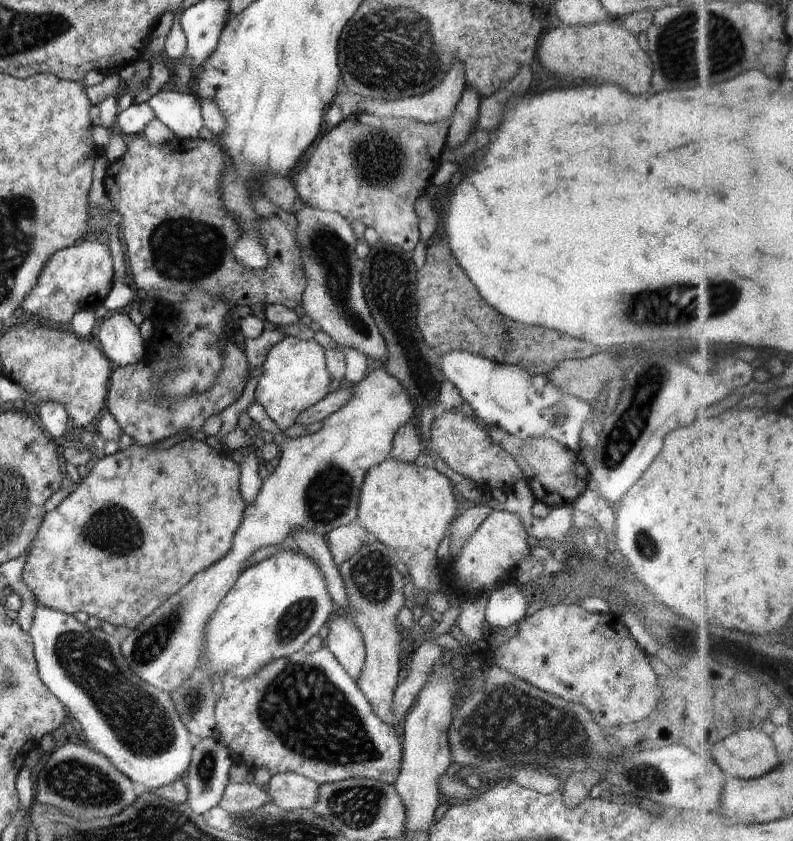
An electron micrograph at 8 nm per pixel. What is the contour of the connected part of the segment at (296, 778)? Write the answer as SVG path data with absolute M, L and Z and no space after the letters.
M297 773L272 775L265 787L272 803L286 811L312 809L320 784Z

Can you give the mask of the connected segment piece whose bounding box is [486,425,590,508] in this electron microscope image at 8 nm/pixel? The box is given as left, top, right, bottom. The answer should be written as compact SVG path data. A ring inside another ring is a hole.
M488 425L486 428L490 439L498 444L505 452L508 452L518 464L523 474L523 480L527 482L533 500L544 502L546 506L566 507L573 505L576 498L583 494L588 487L590 474L580 456L564 446L560 446L552 438L526 438L523 440L502 428Z

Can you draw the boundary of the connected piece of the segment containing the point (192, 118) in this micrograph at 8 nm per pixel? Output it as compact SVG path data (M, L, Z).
M159 91L147 104L176 140L197 138L203 127L199 100L186 92Z

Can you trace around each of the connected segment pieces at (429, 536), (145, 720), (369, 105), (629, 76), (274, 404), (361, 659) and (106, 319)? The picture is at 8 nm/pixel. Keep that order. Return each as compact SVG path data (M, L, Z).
M389 458L384 460L380 466L372 468L364 476L362 490L360 490L357 523L369 535L392 548L392 551L399 557L399 561L408 567L408 573L414 581L414 590L417 594L425 591L434 593L441 589L442 579L432 570L437 562L435 559L437 549L445 537L448 525L461 509L459 498L456 498L456 495L451 481L444 474L437 472L433 466L417 466L415 463L404 464L404 462L396 462L396 460Z
M35 604L30 637L33 652L42 682L61 704L69 717L76 723L78 736L92 744L97 753L104 754L114 767L129 780L141 783L153 790L164 788L176 780L183 779L190 768L195 740L174 710L168 694L142 682L134 672L130 672L124 662L121 644L101 628L90 630L86 624L78 622L73 615L65 614Z
M454 60L452 64L454 65L450 66L450 70L446 72L444 80L440 80L440 84L438 84L436 88L432 88L430 92L420 94L419 96L410 96L410 98L397 100L372 100L360 97L358 94L350 93L350 96L352 96L354 100L358 100L356 112L358 112L358 114L360 114L360 112L368 112L368 114L380 118L405 117L419 121L420 123L442 122L442 120L446 120L446 118L451 118L452 112L454 112L454 108L456 108L456 104L458 104L460 96L462 96L462 92L464 92L464 86L467 84L462 62L460 62L460 60Z
M608 14L608 20L594 24L564 25L544 34L537 49L542 68L554 77L572 82L614 82L628 94L644 94L650 88L654 68L648 52L643 50L636 34L624 28L622 19Z
M284 336L270 348L261 368L262 373L256 379L255 402L264 408L266 415L281 431L291 428L300 412L315 406L330 393L331 380L325 366L325 349L314 339Z
M331 615L332 622L328 626L326 648L338 660L338 663L352 680L358 680L365 662L365 643L360 630L352 624L349 616Z
M125 310L104 314L95 342L102 345L101 350L113 367L129 366L144 361L148 344L140 336L139 327L135 326Z

